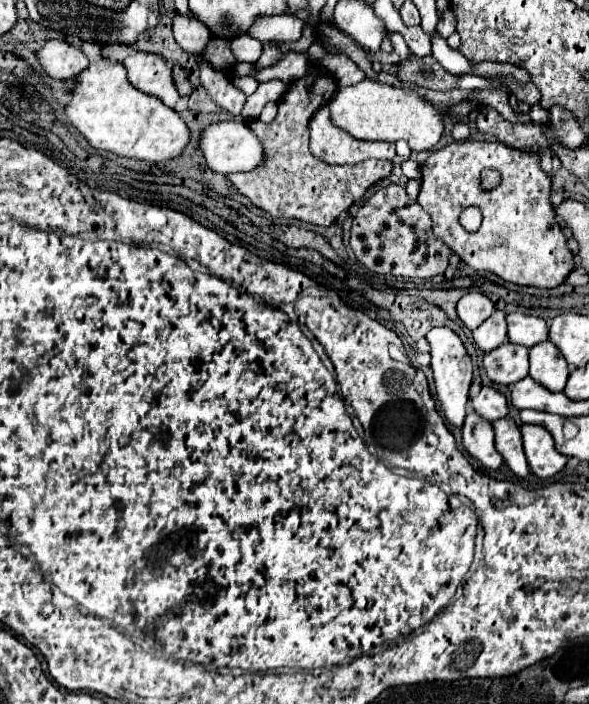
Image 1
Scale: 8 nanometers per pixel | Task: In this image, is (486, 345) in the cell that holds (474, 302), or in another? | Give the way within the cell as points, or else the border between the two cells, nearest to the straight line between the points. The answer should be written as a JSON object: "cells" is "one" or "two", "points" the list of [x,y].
{"cells":"two","points":[[472,332],[497,309]]}

